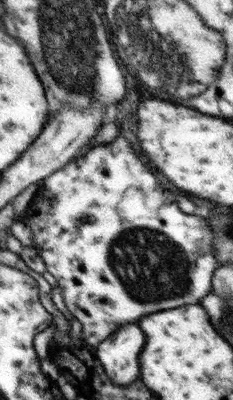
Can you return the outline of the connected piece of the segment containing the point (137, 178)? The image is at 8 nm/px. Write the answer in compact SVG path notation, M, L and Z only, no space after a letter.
M119 134L116 138L113 138L111 143L93 146L83 157L74 159L65 167L61 167L59 171L54 171L51 175L48 175L44 182L45 191L43 193L47 197L45 195L39 197L39 192L35 192L37 201L34 201L35 205L33 205L33 209L30 209L31 213L35 215L35 223L31 221L31 223L26 224L31 228L31 233L33 234L32 246L36 249L39 257L43 259L47 271L57 279L67 309L81 322L83 326L82 338L85 342L97 347L101 341L109 338L109 335L113 335L125 323L133 323L133 321L137 321L137 319L141 319L141 317L145 317L149 313L155 313L155 311L175 309L175 307L189 305L189 303L199 303L199 299L203 299L207 293L210 293L211 281L213 273L215 273L215 259L211 255L213 233L211 233L207 221L201 219L201 217L195 217L195 215L185 215L179 209L177 195L161 185L149 164L141 161L137 151L133 149L129 140L123 135Z

